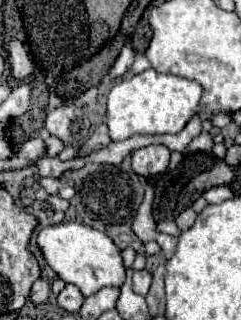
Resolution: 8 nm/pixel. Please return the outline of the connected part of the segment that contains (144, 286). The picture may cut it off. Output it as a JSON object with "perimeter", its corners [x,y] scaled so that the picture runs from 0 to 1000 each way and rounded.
{"perimeter":[[[556,847],[556,866],[548,866],[556,916],[606,922],[622,903],[622,884],[631,884],[631,859],[614,847]]]}

